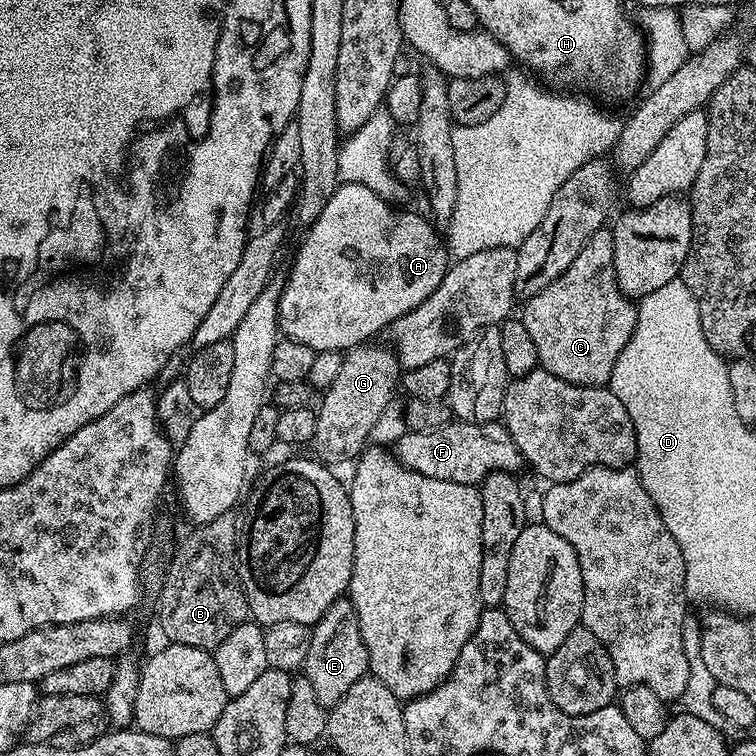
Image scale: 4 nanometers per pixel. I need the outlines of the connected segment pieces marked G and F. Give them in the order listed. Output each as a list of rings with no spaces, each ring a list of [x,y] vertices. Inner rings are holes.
[[[365,342],[343,353],[338,378],[325,388],[318,400],[316,417],[318,426],[314,430],[312,444],[315,455],[329,465],[337,466],[343,460],[355,461],[369,447],[374,422],[382,418],[382,410],[393,403],[392,391],[397,391],[398,377],[402,369],[391,347],[383,348],[380,342]]]
[[[449,422],[443,424],[440,428],[434,430],[426,430],[425,432],[407,432],[402,438],[398,438],[394,445],[394,455],[397,460],[400,461],[402,466],[406,466],[410,470],[414,470],[418,474],[423,476],[429,476],[430,478],[438,478],[442,482],[462,482],[463,484],[471,484],[473,486],[479,486],[483,484],[484,480],[488,476],[489,472],[510,472],[513,474],[519,473],[519,469],[525,467],[524,459],[521,456],[521,452],[514,446],[514,438],[510,438],[510,434],[504,429],[503,423],[493,422],[491,424],[466,424],[463,422]]]

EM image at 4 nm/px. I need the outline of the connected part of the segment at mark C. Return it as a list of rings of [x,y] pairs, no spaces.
[[[605,226],[590,234],[586,246],[578,250],[578,258],[574,258],[574,262],[566,266],[564,273],[554,278],[550,286],[538,290],[538,294],[527,297],[523,303],[522,319],[538,350],[539,367],[571,384],[591,388],[607,385],[614,370],[614,362],[618,362],[618,354],[622,354],[626,342],[630,342],[630,334],[634,334],[637,310],[637,305],[618,286],[611,227]]]

